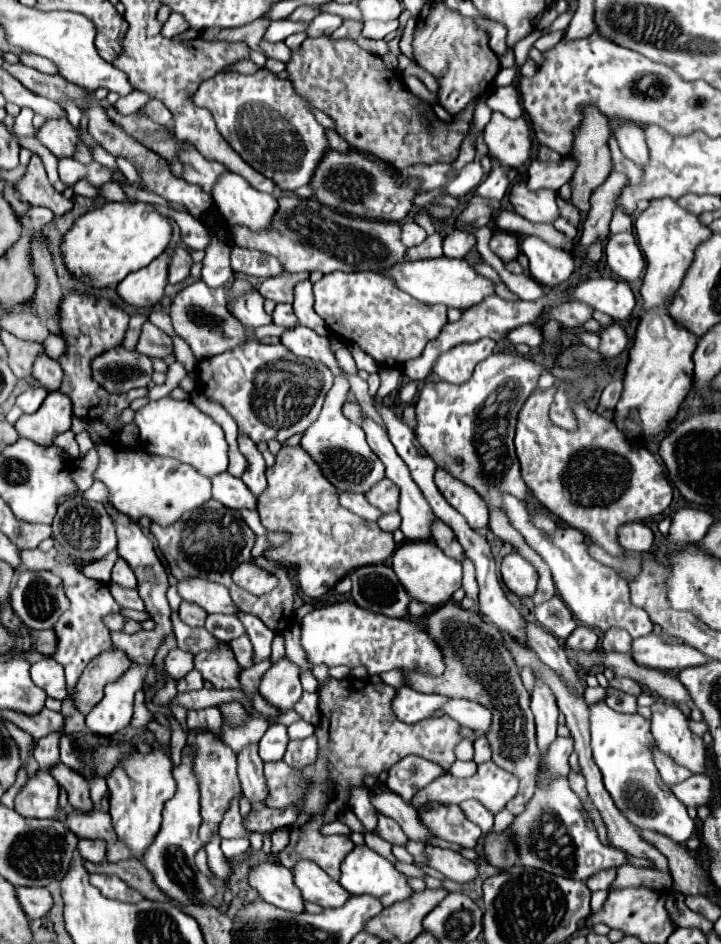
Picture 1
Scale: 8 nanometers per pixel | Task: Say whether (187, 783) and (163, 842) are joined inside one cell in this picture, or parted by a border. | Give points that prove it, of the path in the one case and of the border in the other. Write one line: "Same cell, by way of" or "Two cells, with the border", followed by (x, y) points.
Same cell, by way of (170, 831)

